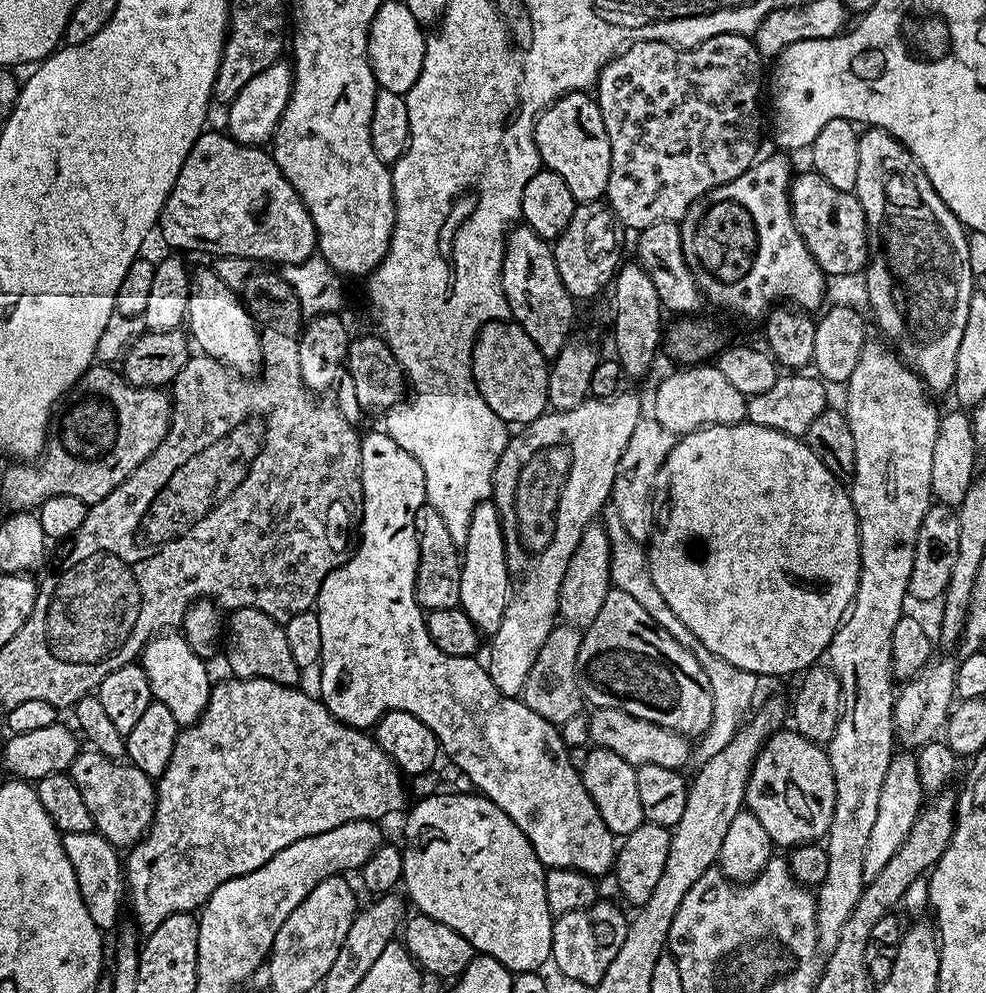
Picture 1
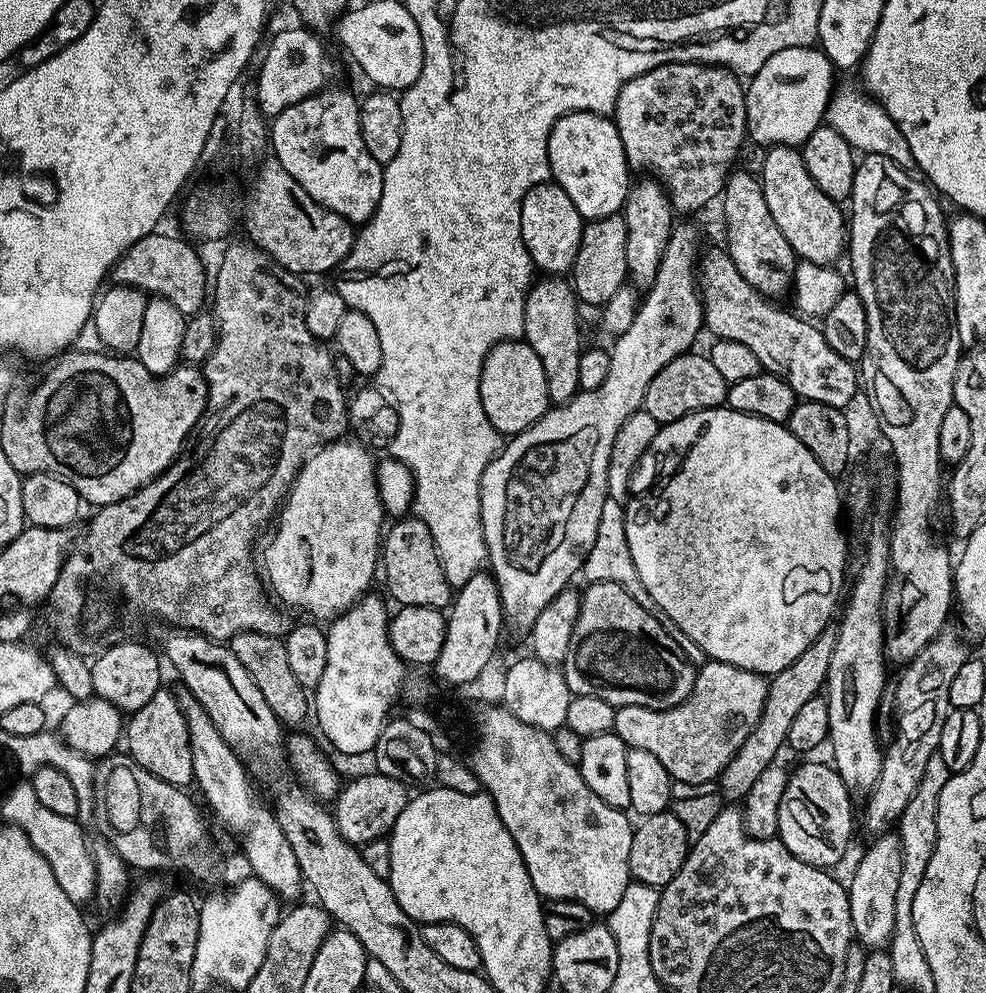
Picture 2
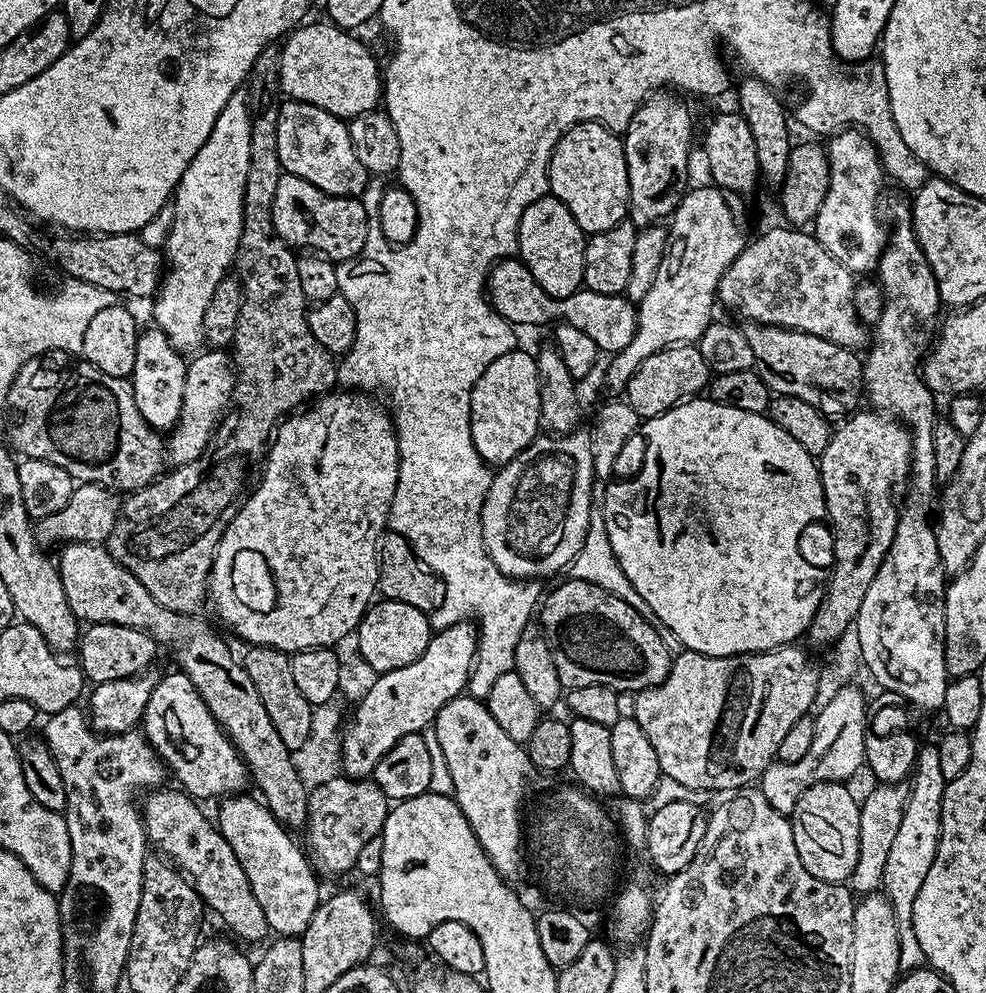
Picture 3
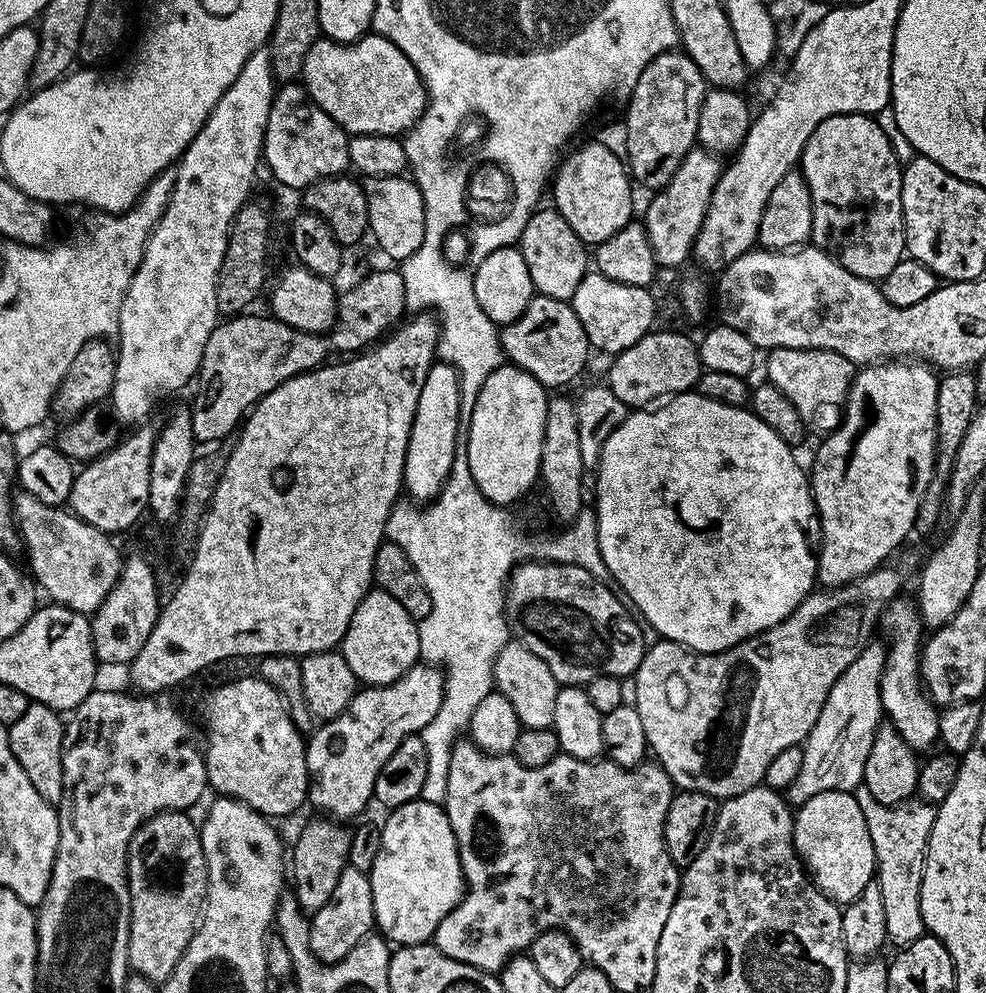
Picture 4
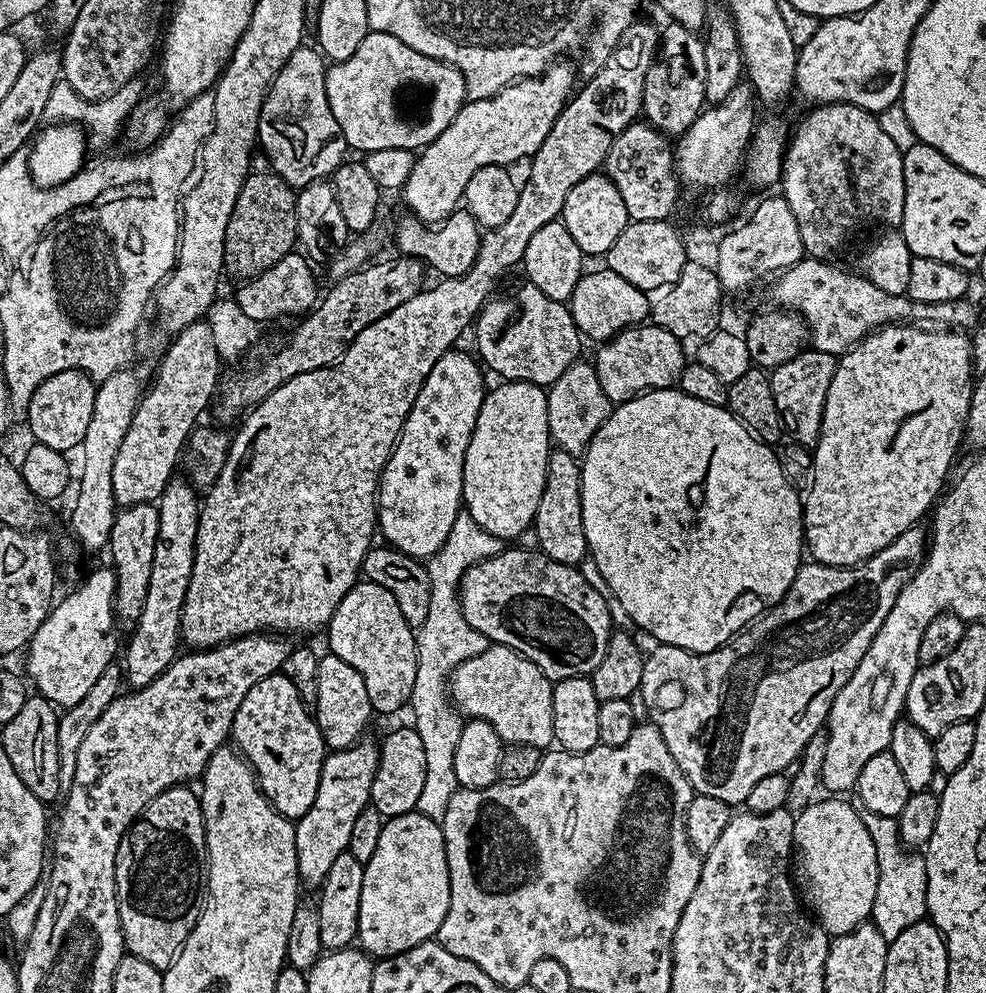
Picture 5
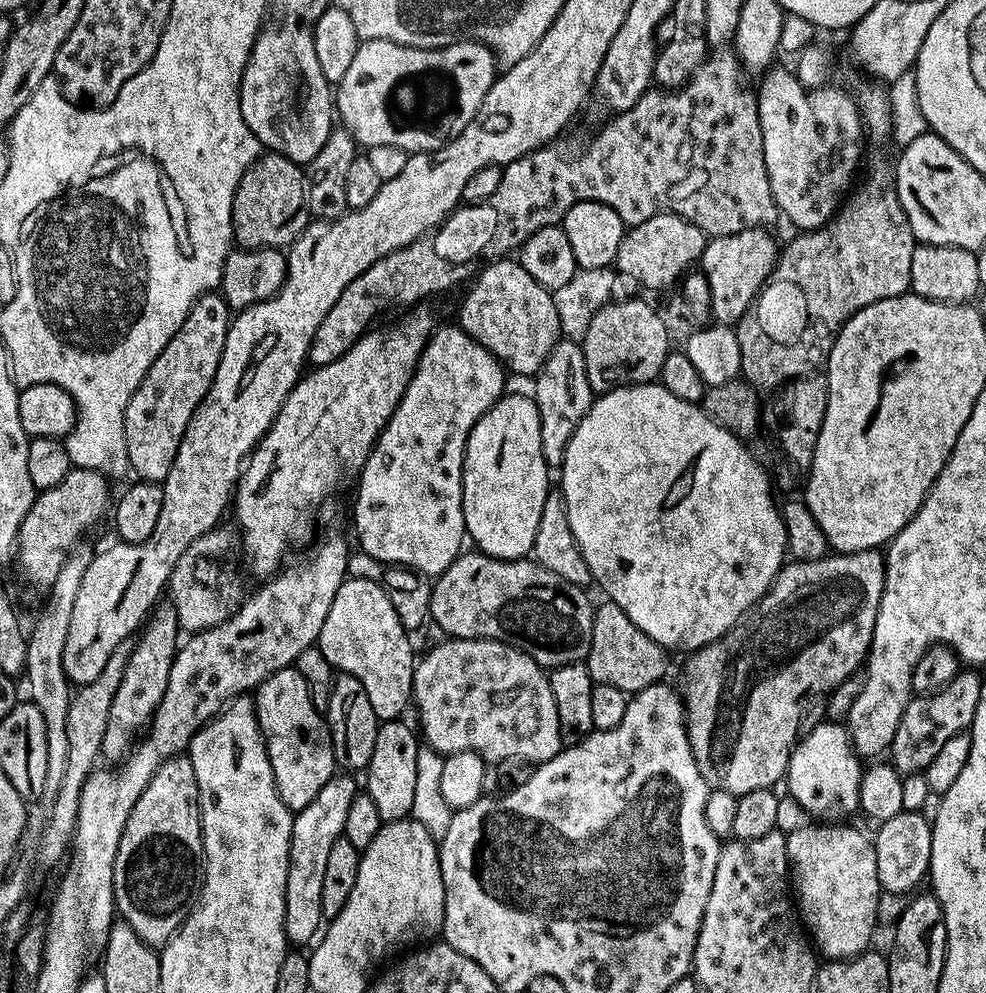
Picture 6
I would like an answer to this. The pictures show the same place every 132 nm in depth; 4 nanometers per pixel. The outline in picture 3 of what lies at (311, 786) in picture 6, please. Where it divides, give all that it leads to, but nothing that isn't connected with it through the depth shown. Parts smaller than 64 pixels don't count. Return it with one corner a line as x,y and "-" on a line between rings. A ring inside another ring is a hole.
173,670
165,676
161,675
157,679
154,690
150,694
150,702
146,702
144,719
142,721
142,731
149,746
154,749
157,756
164,762
165,769
169,773
176,775
176,780
181,789
197,802
212,800
215,796
227,798
243,793
247,784
250,784
250,773
248,765
245,764
236,747
232,745
228,735
223,728
216,723
215,718
210,714
206,702
198,694
194,682
184,672

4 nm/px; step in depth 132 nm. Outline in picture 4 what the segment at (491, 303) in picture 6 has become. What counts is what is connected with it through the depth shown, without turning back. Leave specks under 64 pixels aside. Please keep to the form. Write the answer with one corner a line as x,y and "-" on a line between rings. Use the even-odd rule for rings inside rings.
536,294
525,312
516,321
503,325
499,333
500,349
507,363
526,370
549,390
563,389
560,387
578,379
588,364
590,345
586,330
569,301

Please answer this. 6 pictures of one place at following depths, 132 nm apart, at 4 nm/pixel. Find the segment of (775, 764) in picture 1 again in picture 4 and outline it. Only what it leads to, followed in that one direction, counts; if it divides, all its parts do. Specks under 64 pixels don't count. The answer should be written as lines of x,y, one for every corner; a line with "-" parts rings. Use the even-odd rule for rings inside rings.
852,792
814,794
794,812
792,838
811,881
824,896
843,906
854,902
876,874
876,855
862,806

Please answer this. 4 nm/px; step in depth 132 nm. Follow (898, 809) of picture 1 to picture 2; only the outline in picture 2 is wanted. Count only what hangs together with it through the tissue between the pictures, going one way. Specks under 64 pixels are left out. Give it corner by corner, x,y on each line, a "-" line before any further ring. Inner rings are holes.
885,831
873,840
876,841
857,862
856,873
852,881
847,881
846,891
855,939
865,949
880,950
891,941
894,930
894,898
898,898
898,878
902,878
902,850
895,831

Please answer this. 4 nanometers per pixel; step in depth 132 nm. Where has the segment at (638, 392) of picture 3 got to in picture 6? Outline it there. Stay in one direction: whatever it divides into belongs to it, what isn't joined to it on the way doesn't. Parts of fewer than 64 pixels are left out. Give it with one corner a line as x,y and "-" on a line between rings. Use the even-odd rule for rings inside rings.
644,300
609,302
598,309
590,318
582,347
586,358
586,378
596,394
624,388
627,384
655,381
670,351
668,328
663,318

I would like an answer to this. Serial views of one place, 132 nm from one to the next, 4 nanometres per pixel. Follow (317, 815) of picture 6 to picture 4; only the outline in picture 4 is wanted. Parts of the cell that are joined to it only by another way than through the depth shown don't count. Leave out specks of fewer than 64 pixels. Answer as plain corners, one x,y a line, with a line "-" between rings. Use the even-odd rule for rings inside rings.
418,662
402,678
398,678
392,684
379,686
364,686
357,691
355,698
338,714
338,718
323,721
307,737
306,740
306,766
308,767
308,779
310,787
308,800
317,808
317,813
331,818
337,822
355,821
360,811
374,800
374,782
378,782
378,774
390,754
402,746
407,736
414,736
421,732
438,714
438,706
442,706
444,697
444,674
439,667
427,662

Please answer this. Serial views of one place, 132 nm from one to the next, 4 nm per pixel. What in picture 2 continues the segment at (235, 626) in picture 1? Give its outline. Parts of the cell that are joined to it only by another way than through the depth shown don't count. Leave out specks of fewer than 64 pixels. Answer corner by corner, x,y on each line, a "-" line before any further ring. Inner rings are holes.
239,632
230,641
230,647
234,658
246,666
246,674
254,678
254,686
258,686
262,698
266,698
266,706
274,710
276,717
280,719
281,725
300,724
310,716
310,692
298,682
297,676
293,674
290,661
286,654
286,646
283,639
270,634
258,634
257,632

